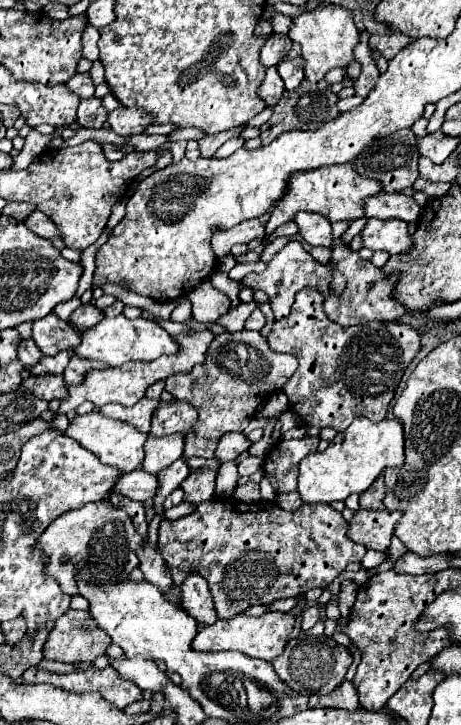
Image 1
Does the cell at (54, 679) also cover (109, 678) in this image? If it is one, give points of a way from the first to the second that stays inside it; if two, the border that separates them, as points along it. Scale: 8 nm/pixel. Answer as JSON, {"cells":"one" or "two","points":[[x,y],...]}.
{"cells":"one","points":[[82,686]]}

